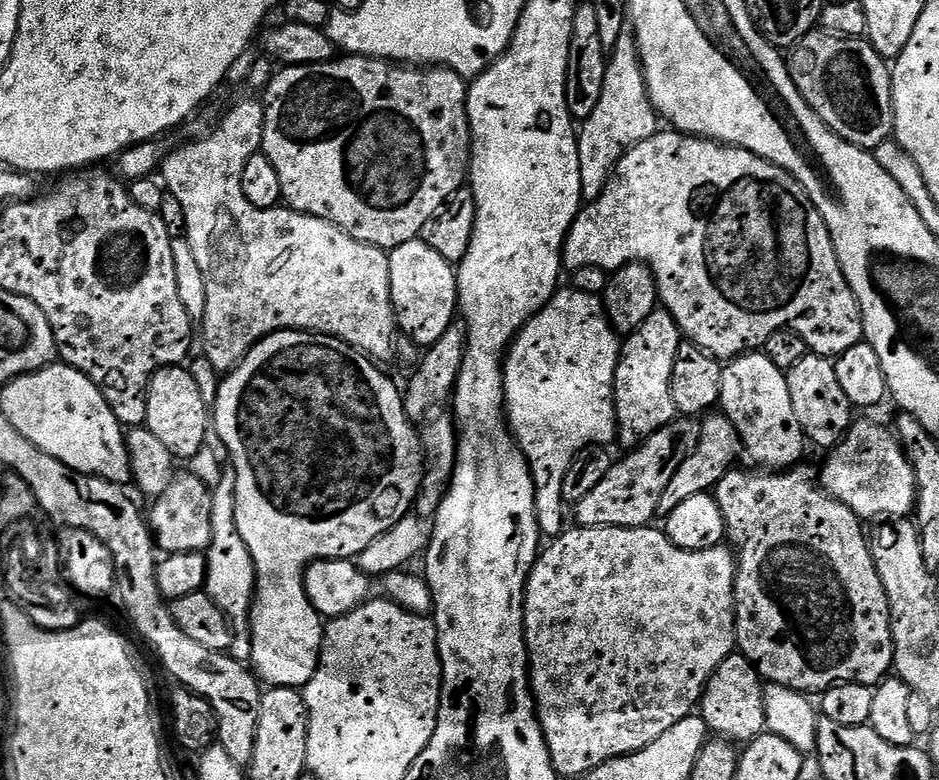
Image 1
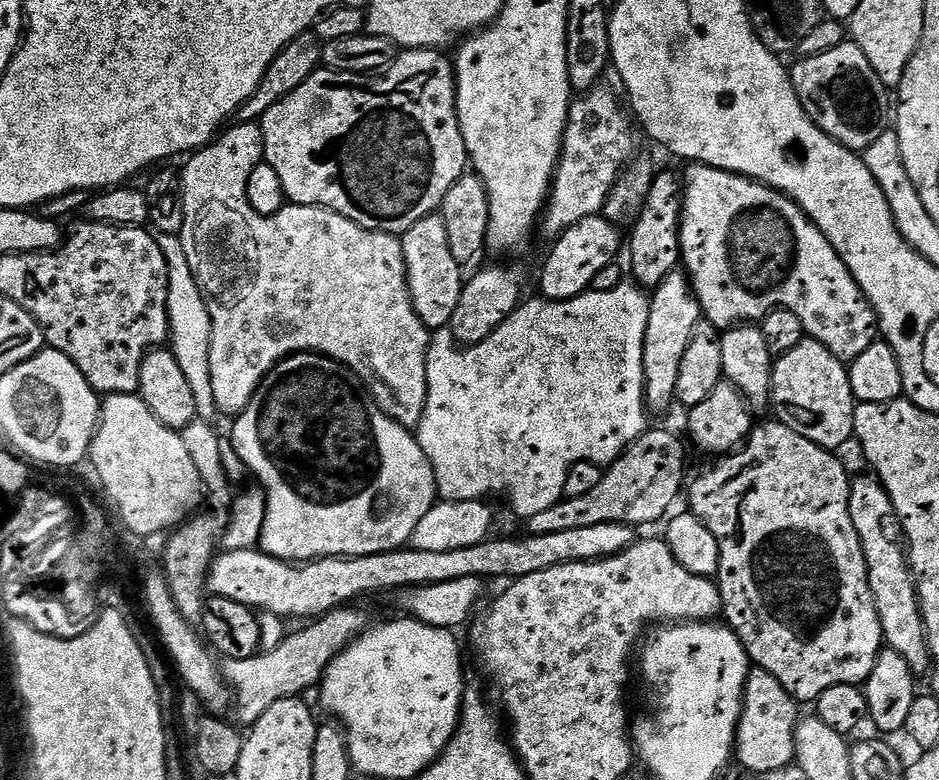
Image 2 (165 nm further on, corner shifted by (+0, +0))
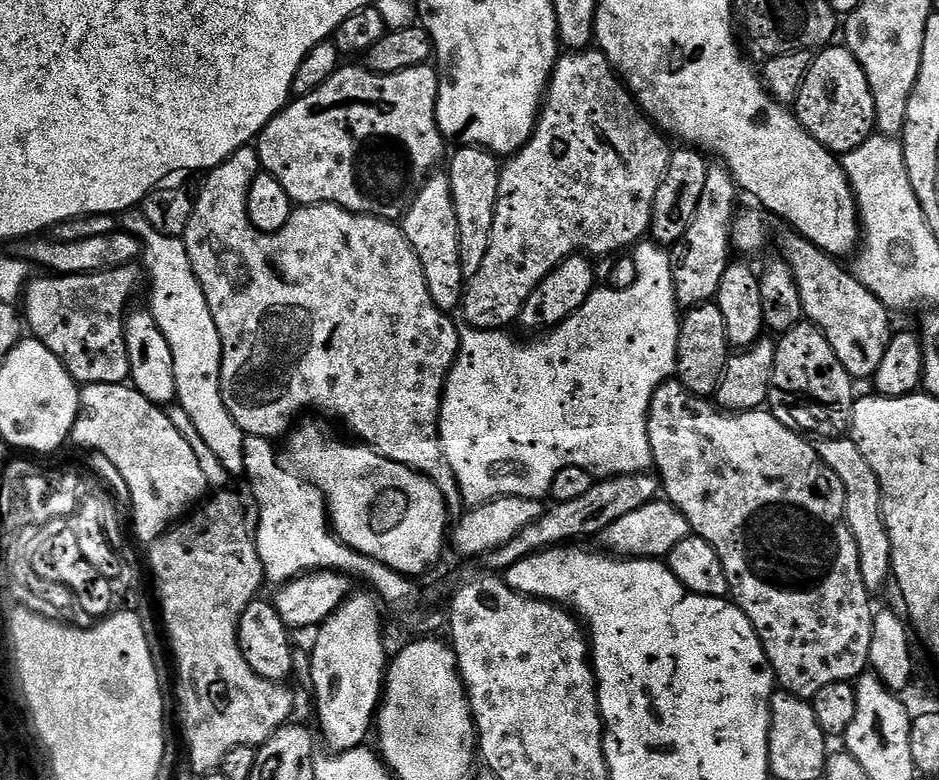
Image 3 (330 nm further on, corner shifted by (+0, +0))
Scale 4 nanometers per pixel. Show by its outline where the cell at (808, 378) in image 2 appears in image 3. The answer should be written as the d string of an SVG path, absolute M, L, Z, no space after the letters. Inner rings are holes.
M799 324L779 337L767 402L778 422L812 438L843 437L852 423L852 387L852 377L815 324Z

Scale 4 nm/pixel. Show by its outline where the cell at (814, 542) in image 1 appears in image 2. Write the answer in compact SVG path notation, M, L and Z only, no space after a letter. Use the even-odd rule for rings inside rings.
M769 418L764 425L753 427L752 435L748 437L746 443L739 450L725 455L723 458L717 459L713 468L708 468L696 481L689 483L686 488L686 496L688 492L688 504L690 507L691 515L697 516L705 526L710 530L710 534L714 534L714 538L718 542L718 550L720 551L720 565L715 574L715 579L718 581L718 587L720 590L720 607L722 609L723 619L726 621L727 627L732 629L732 632L742 642L742 646L748 651L748 659L753 665L762 670L766 670L770 674L774 674L774 678L778 678L778 682L782 682L782 686L793 696L797 702L816 701L822 694L822 690L826 690L830 686L838 686L839 684L855 684L857 686L863 685L867 681L868 676L872 673L874 668L874 662L878 658L878 654L882 651L882 645L884 644L884 631L880 625L880 619L878 618L878 610L876 609L876 603L872 597L872 591L868 585L868 563L864 557L864 551L860 545L860 535L858 530L854 530L854 522L850 518L850 504L848 502L848 490L850 487L850 475L844 469L844 464L839 460L835 451L818 446L814 442L810 442L806 438L802 438L802 434L798 434L794 430L790 430L790 426L780 423L775 418Z

